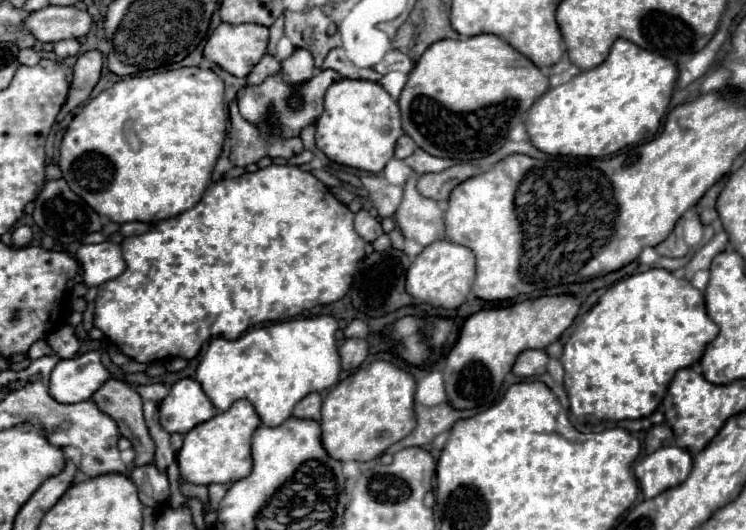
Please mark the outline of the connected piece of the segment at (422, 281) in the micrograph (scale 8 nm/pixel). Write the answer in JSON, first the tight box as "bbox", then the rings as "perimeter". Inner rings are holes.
{"bbox":[406,240,474,308],"perimeter":[[[438,240],[426,246],[412,262],[406,274],[406,292],[420,302],[428,302],[440,308],[458,308],[474,282],[474,254],[462,244],[450,240]]]}

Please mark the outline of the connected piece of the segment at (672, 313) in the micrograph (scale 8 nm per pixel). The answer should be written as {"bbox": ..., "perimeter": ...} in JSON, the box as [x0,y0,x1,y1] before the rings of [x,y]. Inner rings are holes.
{"bbox":[560,268,718,424],"perimeter":[[[650,268],[612,284],[598,304],[582,316],[560,356],[566,372],[564,390],[568,392],[570,412],[586,424],[650,416],[662,402],[674,374],[680,368],[698,362],[716,336],[718,326],[706,314],[704,292],[696,290],[688,280],[676,278],[672,272],[662,268]]]}

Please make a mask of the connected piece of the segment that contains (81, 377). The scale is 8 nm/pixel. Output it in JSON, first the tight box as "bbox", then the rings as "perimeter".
{"bbox":[50,352,110,404],"perimeter":[[[86,352],[74,360],[60,360],[50,378],[50,394],[64,404],[90,400],[110,378],[100,362],[100,352]]]}

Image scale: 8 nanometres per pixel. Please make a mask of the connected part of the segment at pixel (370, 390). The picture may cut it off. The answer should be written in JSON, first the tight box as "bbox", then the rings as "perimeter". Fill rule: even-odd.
{"bbox":[320,360,414,462],"perimeter":[[[374,360],[338,382],[322,402],[320,426],[326,452],[340,462],[366,462],[382,456],[390,444],[414,430],[414,392],[414,376],[386,360]]]}

